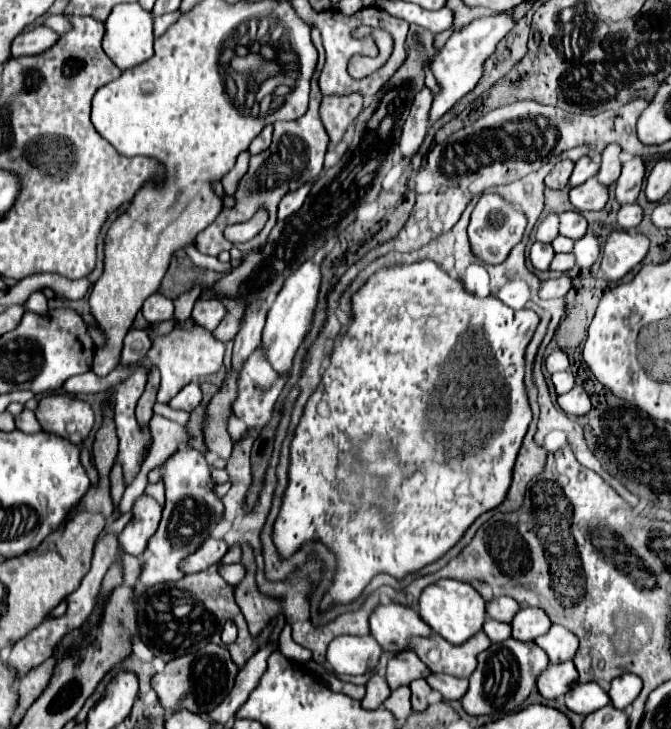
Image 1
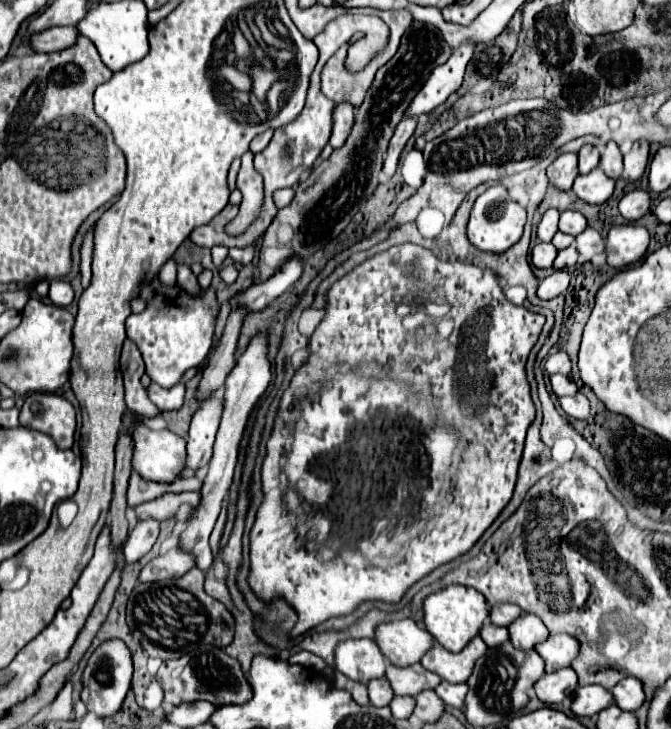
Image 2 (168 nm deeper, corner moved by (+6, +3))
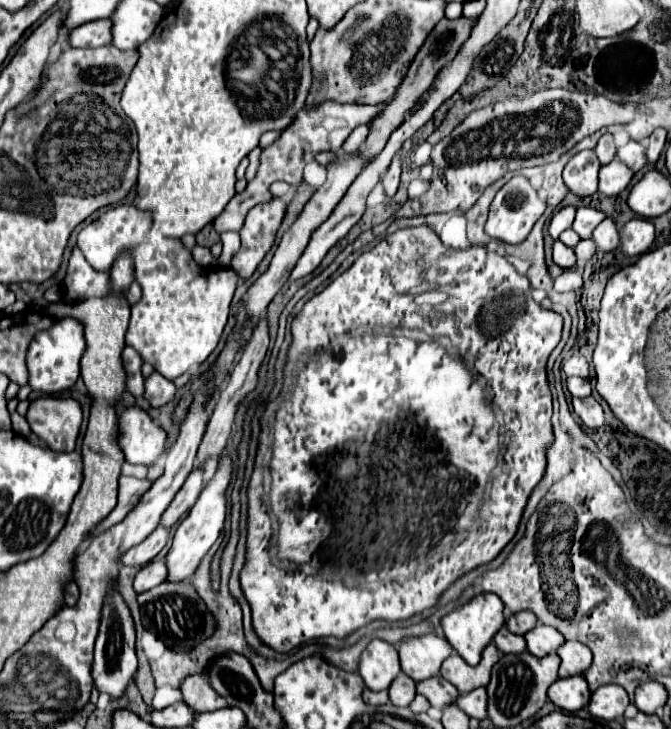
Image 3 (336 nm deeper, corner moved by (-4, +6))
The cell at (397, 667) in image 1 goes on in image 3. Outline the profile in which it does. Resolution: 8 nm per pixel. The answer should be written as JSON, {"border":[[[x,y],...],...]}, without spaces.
{"border":[[[430,677],[430,679],[426,679],[426,681],[420,681],[418,685],[416,685],[416,689],[418,689],[418,693],[420,695],[424,695],[428,701],[430,701],[430,705],[432,707],[436,707],[436,709],[444,709],[444,707],[448,707],[448,705],[454,705],[456,703],[456,699],[458,699],[458,689],[454,687],[454,685],[450,685],[444,677]]]}

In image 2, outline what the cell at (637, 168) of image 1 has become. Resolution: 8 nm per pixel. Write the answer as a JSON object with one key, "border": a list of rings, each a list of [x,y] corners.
{"border":[[[640,140],[632,146],[628,154],[624,154],[624,172],[622,180],[626,182],[636,182],[642,178],[646,164],[648,164],[648,154],[650,154],[650,144],[646,140]]]}

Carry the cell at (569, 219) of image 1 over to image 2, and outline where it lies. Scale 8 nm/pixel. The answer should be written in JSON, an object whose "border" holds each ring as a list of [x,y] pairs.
{"border":[[[564,210],[560,214],[560,224],[558,224],[560,232],[564,234],[572,234],[572,236],[578,236],[580,232],[586,230],[586,218],[576,212],[576,210]]]}

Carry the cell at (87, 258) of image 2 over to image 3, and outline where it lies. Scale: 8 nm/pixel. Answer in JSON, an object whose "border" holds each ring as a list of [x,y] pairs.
{"border":[[[134,205],[114,207],[102,213],[96,221],[86,225],[78,233],[78,247],[82,249],[86,261],[98,271],[108,271],[124,251],[130,253],[130,257],[134,259],[134,281],[142,287],[142,297],[136,305],[130,305],[130,325],[126,333],[126,345],[134,347],[140,353],[142,361],[150,363],[160,375],[164,375],[166,379],[176,379],[190,367],[204,363],[208,355],[216,349],[224,325],[228,321],[228,307],[238,277],[228,267],[218,267],[218,269],[200,267],[180,239],[154,239],[150,229],[152,229],[150,211],[144,213],[140,209],[134,209]]]}

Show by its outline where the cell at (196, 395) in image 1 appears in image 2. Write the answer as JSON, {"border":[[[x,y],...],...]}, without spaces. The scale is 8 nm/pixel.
{"border":[[[182,382],[172,388],[160,388],[158,384],[148,386],[148,396],[160,410],[178,410],[184,404],[184,392],[186,388]]]}

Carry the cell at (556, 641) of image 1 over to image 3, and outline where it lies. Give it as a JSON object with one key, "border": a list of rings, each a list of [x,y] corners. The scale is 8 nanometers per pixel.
{"border":[[[566,641],[558,649],[558,655],[562,659],[562,665],[560,665],[562,679],[582,675],[592,665],[592,651],[578,641]]]}

